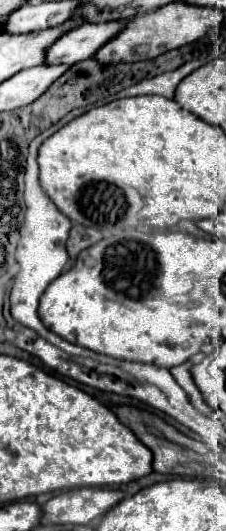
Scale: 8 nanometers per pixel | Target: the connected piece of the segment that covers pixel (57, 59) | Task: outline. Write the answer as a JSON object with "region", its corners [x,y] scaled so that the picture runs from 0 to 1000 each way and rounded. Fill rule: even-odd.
{"region":[[[447,41],[447,45],[367,45],[367,53],[323,53],[323,60],[296,60],[296,68],[270,68],[270,75],[235,79],[235,90],[217,90],[217,105],[199,105],[208,124],[243,121],[332,121],[358,113],[403,109],[447,83],[491,75],[544,45],[518,41]]]}

